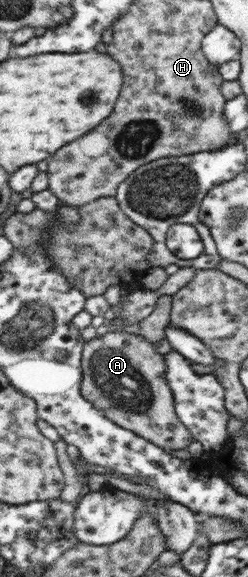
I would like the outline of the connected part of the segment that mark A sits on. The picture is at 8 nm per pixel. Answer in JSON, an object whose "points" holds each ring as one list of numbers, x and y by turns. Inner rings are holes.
{"points":[[108,331,108,334,104,336,99,334,94,339,86,341,86,380,82,380,82,392,86,392,86,396,90,396,90,400,94,400,94,404,98,404,98,409,101,409,103,405,112,406,112,414,116,414,116,416,110,416,110,420,114,421,117,425,121,425,122,428,135,432,138,436,153,441,154,444,161,445,165,450,185,449,187,446,190,446,190,443,193,441,192,433,190,433,190,429,178,419,178,415,174,410,174,397,170,387,168,387,168,383,166,383,166,372,167,365,165,355,158,353,157,348,154,347,154,343,146,341,146,339,140,335,130,334,125,331]]}

